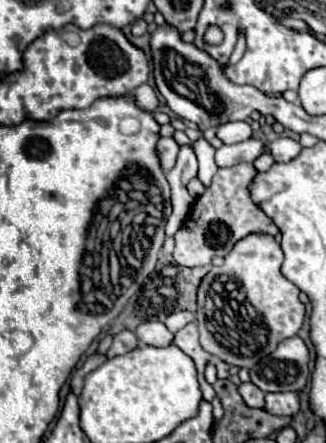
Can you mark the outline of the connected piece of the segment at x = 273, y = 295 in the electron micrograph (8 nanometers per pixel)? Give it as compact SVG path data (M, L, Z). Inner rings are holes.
M254 233L254 237L238 241L232 253L224 257L224 265L218 267L218 273L230 273L230 277L238 277L238 281L246 285L250 301L258 305L258 313L262 313L262 321L266 321L266 329L270 329L270 337L266 337L266 349L276 349L280 341L298 335L304 321L304 305L298 299L300 289L286 277L282 277L280 265L282 249L274 241L274 237L262 237Z

